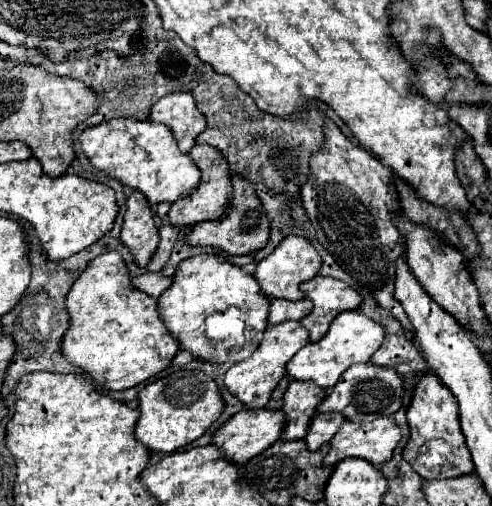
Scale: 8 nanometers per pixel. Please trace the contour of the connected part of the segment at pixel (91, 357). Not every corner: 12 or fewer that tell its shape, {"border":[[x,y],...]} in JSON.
{"border":[[119,252],[65,300],[59,352],[109,392],[179,350]]}

